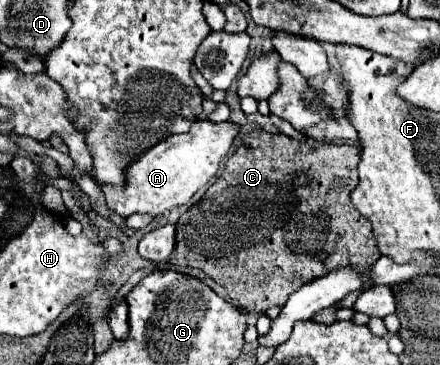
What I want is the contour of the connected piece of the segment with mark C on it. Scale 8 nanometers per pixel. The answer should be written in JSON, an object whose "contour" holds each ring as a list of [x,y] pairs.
{"contour":[[[265,130],[249,132],[243,144],[229,156],[217,182],[209,186],[197,204],[179,216],[171,264],[201,268],[255,316],[271,306],[283,306],[303,284],[341,266],[353,266],[359,272],[371,270],[381,252],[371,224],[351,202],[351,192],[357,186],[357,162],[359,150],[349,144],[321,144],[313,148],[285,134],[269,134]]]}

